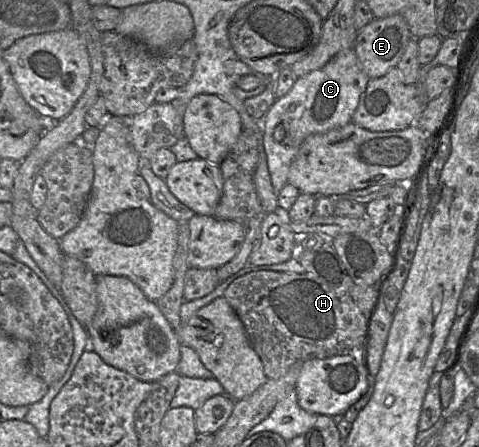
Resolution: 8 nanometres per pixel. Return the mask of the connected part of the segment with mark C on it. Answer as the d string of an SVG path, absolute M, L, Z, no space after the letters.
M350 48L340 52L321 69L297 78L290 92L275 101L263 119L263 147L276 195L288 184L290 166L307 137L343 127L352 121L369 79L354 48Z

